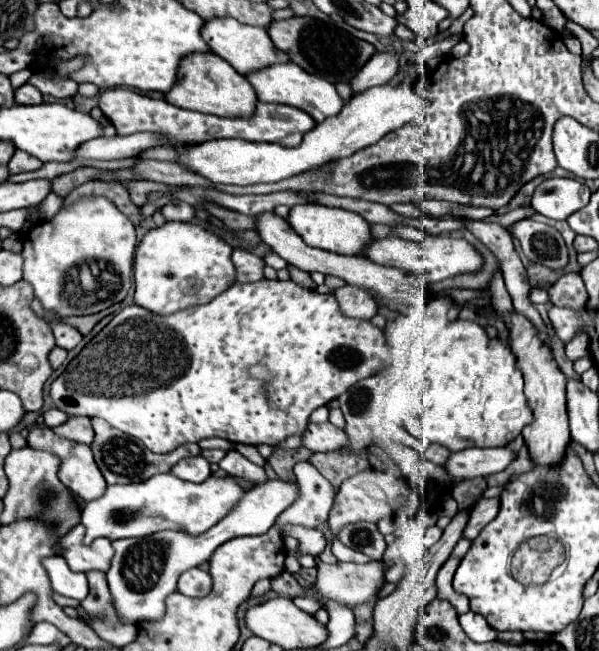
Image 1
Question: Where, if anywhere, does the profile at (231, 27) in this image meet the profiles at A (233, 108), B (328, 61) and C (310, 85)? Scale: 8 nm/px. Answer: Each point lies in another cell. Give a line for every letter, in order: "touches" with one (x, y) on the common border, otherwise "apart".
A: touches (228, 62)
B: touches (276, 46)
C: touches (267, 65)

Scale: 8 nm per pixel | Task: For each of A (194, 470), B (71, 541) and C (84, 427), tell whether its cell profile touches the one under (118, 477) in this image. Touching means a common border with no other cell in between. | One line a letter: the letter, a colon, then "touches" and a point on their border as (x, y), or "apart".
A: touches (181, 459)
B: apart
C: touches (93, 431)

